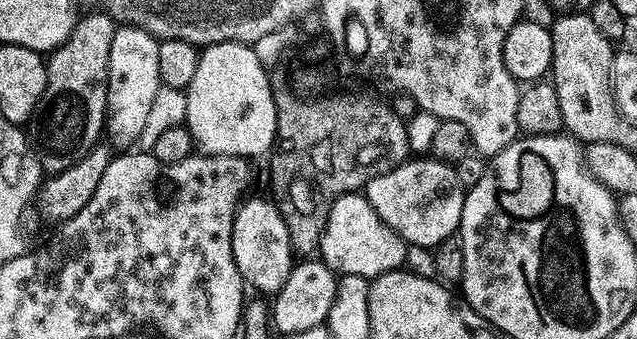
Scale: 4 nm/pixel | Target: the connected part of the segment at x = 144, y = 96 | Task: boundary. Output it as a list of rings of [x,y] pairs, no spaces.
[[[116,26],[113,45],[109,45],[109,73],[107,74],[107,117],[105,133],[117,149],[136,146],[145,127],[152,102],[161,86],[157,69],[157,49],[160,40],[140,27]]]

